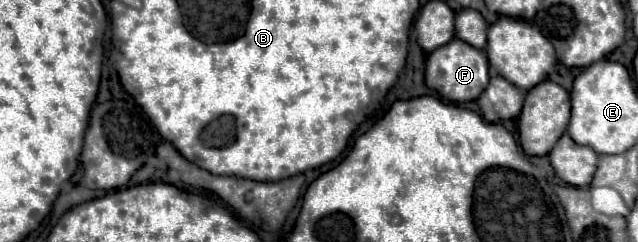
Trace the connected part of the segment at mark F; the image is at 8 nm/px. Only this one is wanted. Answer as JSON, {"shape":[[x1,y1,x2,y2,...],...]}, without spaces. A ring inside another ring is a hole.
{"shape":[[454,38,452,42,436,48,428,54,426,60,426,86,436,90,442,98,450,102,472,102,480,96,484,86,488,84,488,58,482,50,476,50,464,40]]}

